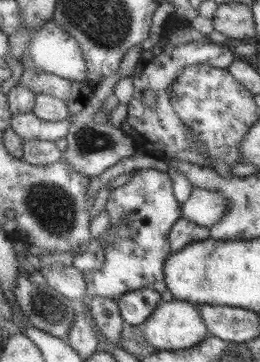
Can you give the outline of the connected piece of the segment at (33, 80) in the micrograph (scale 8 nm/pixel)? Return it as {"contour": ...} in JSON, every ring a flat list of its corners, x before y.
{"contour":[[32,68,24,70,19,84,35,95,47,94,63,100,71,114,82,112,95,91,95,87,89,81,69,81]]}

